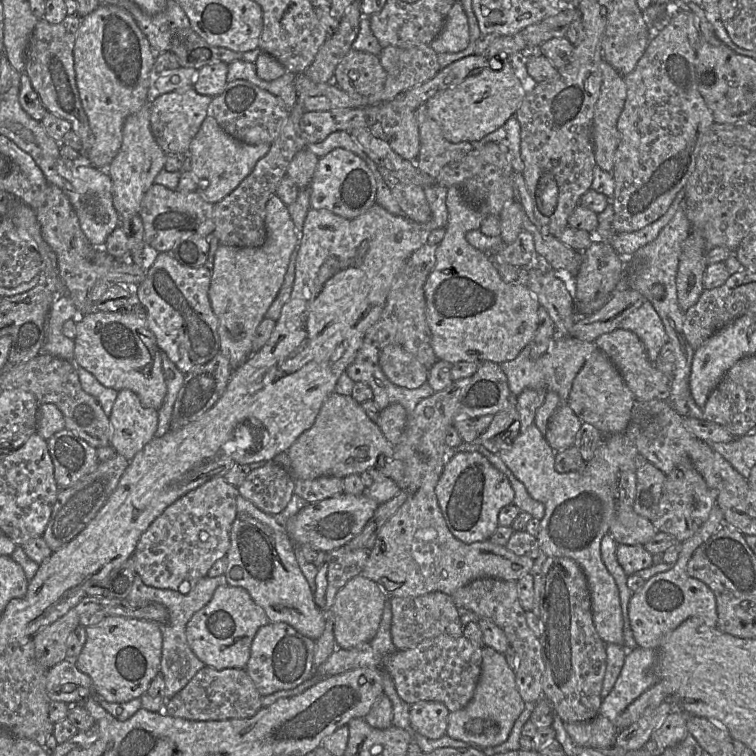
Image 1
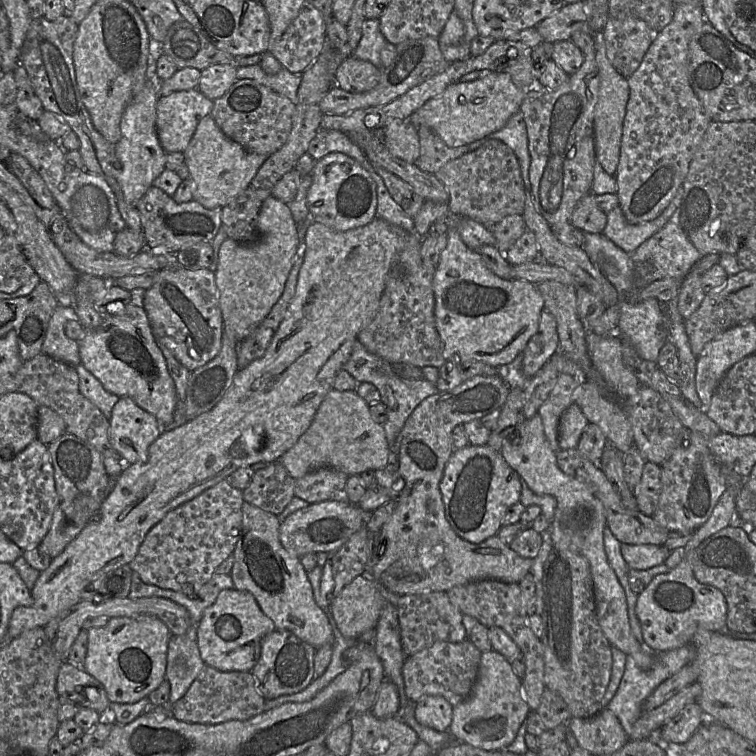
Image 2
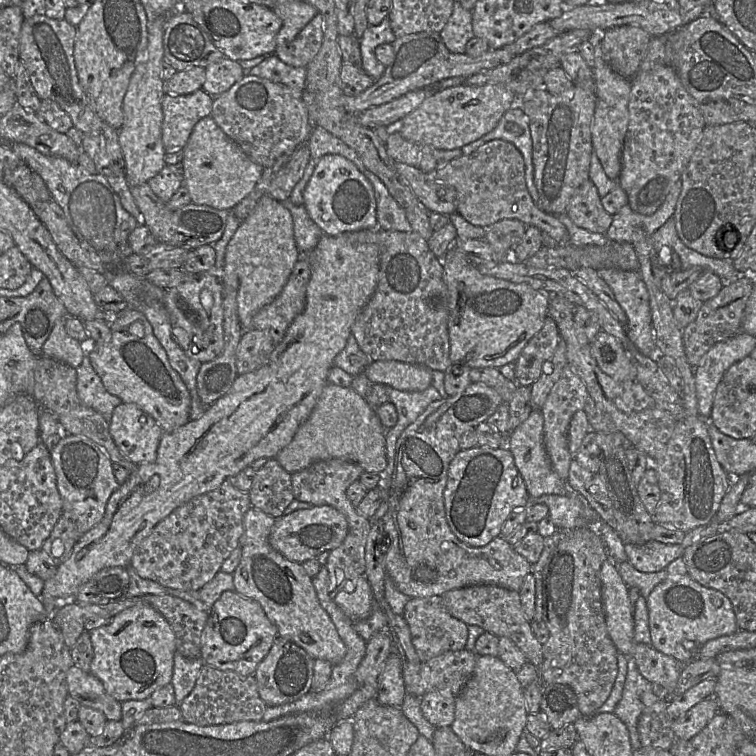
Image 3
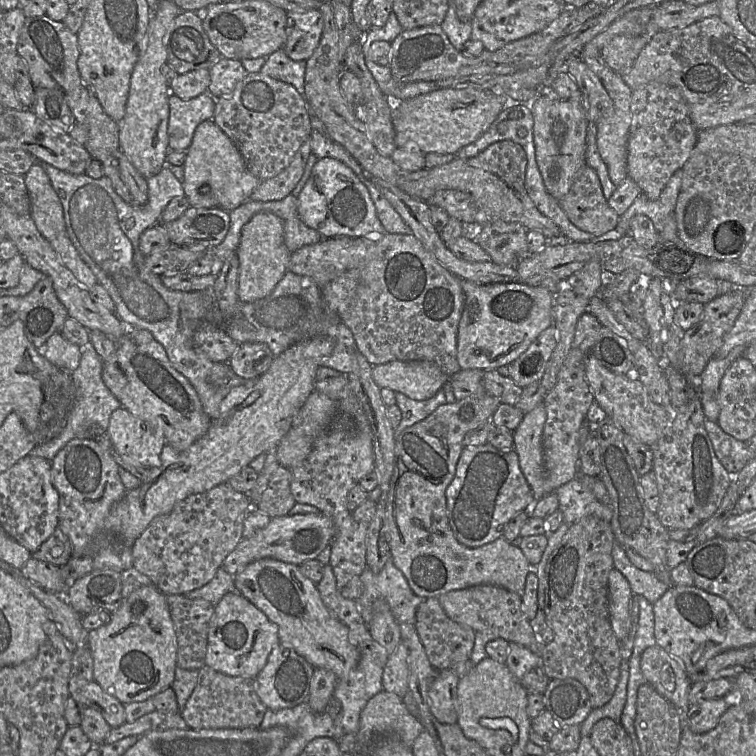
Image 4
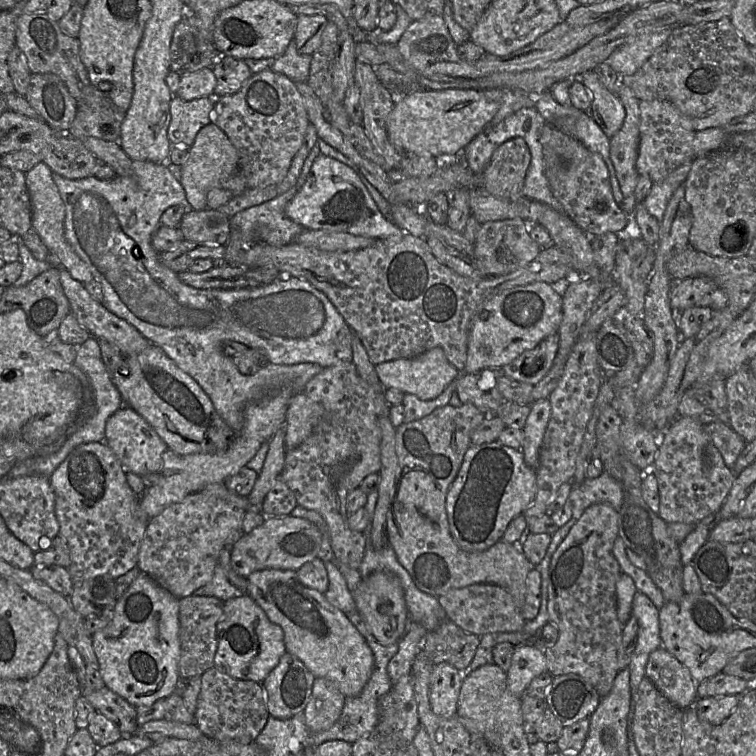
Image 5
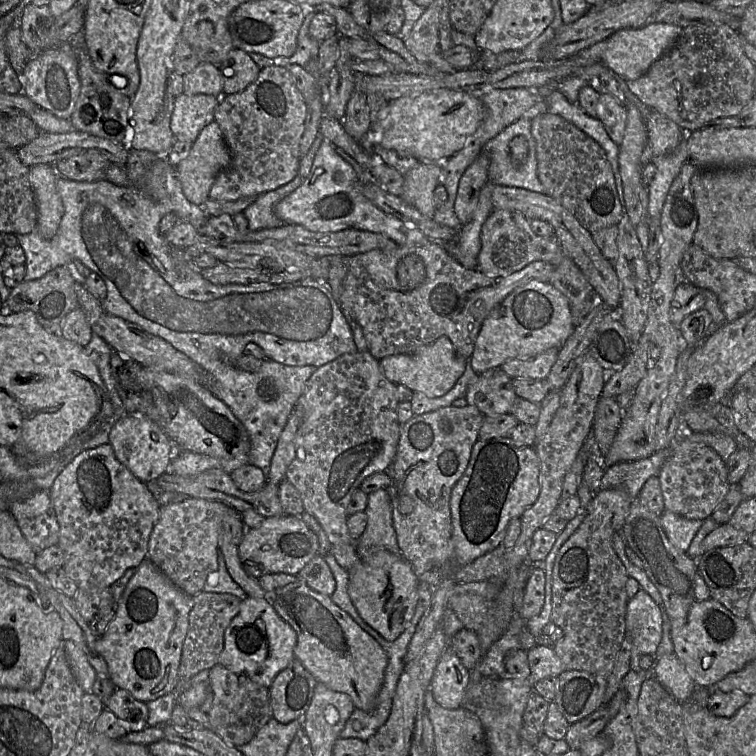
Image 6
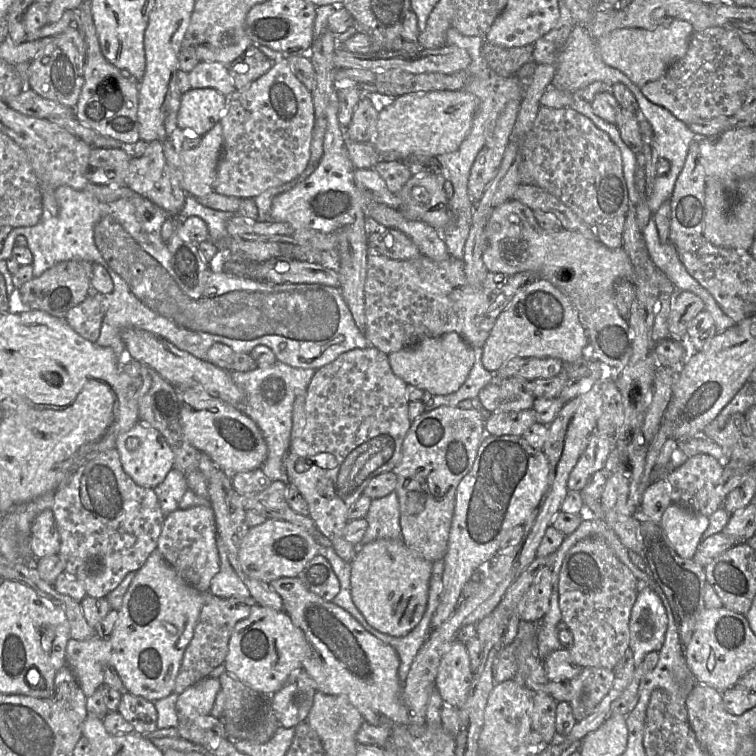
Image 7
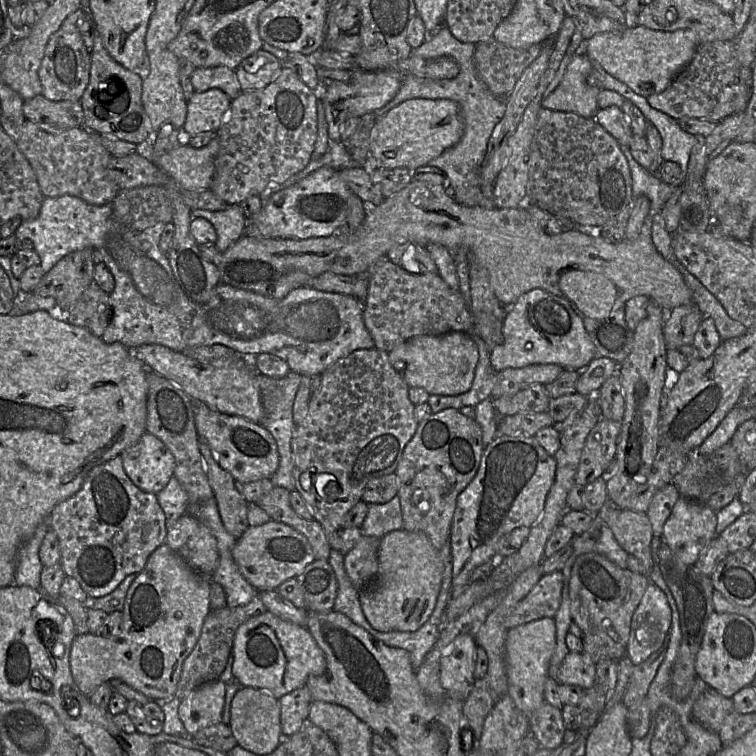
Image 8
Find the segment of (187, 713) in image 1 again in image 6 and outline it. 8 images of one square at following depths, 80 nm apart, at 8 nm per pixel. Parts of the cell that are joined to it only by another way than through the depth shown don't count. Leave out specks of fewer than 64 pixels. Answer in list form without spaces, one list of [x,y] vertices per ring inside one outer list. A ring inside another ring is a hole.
[[[217,664],[209,670],[208,684],[212,693],[212,704],[207,713],[210,730],[227,745],[238,748],[247,744],[272,718],[268,688],[248,677],[235,674]]]

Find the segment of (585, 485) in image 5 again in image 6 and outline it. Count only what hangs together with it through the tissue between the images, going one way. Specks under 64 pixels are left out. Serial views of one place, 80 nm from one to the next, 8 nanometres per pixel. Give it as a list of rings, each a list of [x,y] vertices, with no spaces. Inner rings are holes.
[[[669,448],[653,453],[650,457],[638,461],[623,461],[605,468],[599,491],[621,488],[632,498],[639,497],[645,482],[658,473],[670,456]]]

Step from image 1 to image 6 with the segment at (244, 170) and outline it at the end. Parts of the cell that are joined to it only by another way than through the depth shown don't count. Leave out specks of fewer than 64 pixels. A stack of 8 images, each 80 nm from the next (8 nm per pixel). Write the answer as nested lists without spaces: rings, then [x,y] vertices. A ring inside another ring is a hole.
[[[213,121],[202,129],[191,146],[186,158],[176,166],[179,179],[186,198],[197,206],[203,206],[209,198],[209,192],[217,175],[231,164],[231,155],[218,123]]]

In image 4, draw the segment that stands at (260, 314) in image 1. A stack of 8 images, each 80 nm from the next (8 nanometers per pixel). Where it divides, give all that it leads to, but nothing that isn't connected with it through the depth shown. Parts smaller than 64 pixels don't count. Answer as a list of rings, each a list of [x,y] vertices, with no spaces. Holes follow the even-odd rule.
[[[270,212],[255,214],[241,230],[236,253],[239,259],[239,302],[253,302],[268,296],[288,271],[291,255],[284,243],[281,219]]]

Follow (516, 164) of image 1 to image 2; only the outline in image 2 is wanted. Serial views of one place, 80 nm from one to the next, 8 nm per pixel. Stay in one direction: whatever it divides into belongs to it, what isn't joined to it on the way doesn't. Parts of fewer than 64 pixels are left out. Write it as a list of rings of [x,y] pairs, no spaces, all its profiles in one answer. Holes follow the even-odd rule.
[[[520,111],[515,113],[499,131],[467,145],[468,152],[478,149],[490,140],[500,140],[514,151],[520,164],[525,189],[526,191],[530,191],[529,167],[531,158],[528,149],[527,128],[522,113]]]

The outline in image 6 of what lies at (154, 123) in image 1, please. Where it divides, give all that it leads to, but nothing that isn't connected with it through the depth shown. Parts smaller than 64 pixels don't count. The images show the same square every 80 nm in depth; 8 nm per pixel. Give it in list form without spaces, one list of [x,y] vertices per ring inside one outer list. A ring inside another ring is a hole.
[[[208,94],[175,97],[170,128],[177,141],[194,143],[204,127],[214,121],[219,96]]]

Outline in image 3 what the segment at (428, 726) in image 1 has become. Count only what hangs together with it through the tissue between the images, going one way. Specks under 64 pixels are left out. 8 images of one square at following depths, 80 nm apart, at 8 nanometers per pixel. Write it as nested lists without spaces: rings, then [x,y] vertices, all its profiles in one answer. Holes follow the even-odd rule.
[[[449,690],[431,691],[420,698],[424,717],[435,727],[450,727],[455,719],[456,697]]]

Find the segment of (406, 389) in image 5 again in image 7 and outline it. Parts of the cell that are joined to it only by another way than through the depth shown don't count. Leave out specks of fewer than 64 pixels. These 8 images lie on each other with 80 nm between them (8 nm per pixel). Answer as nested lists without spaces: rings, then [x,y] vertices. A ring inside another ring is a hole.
[[[449,332],[390,353],[388,361],[393,373],[408,385],[432,395],[448,395],[466,381],[475,362],[475,353],[457,333]]]

